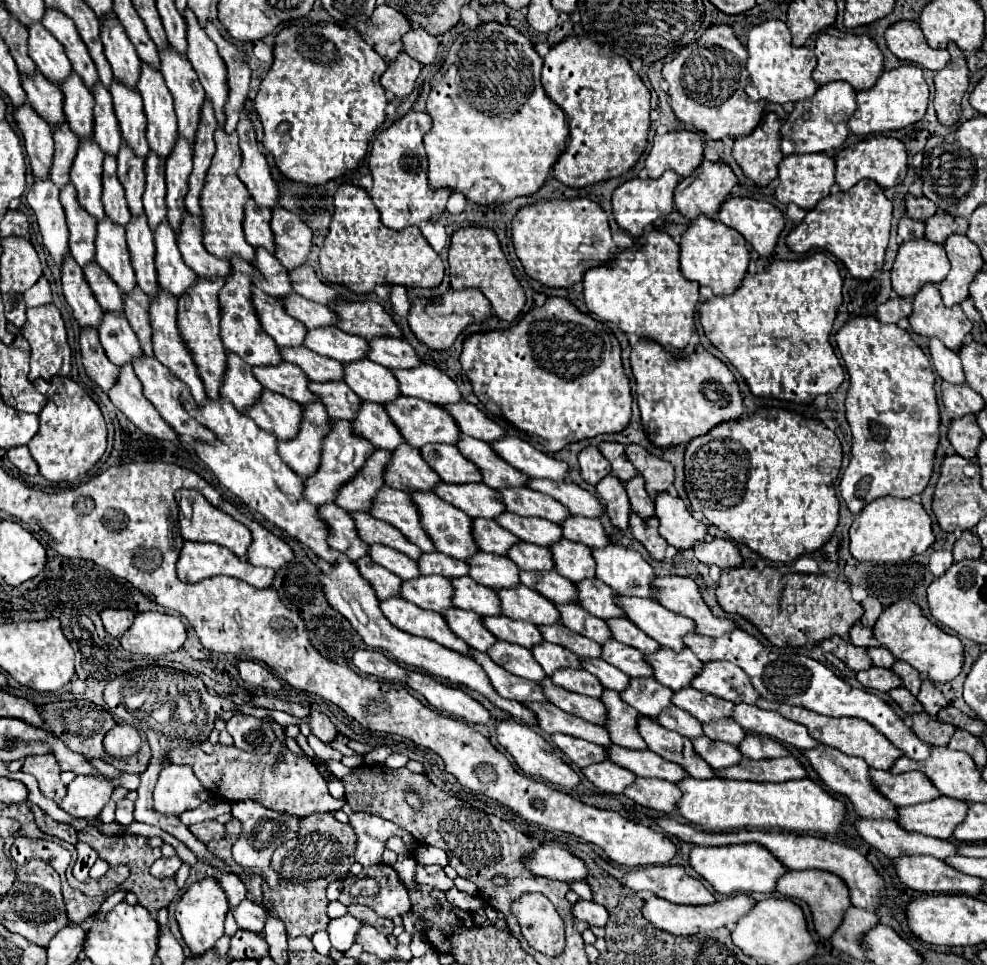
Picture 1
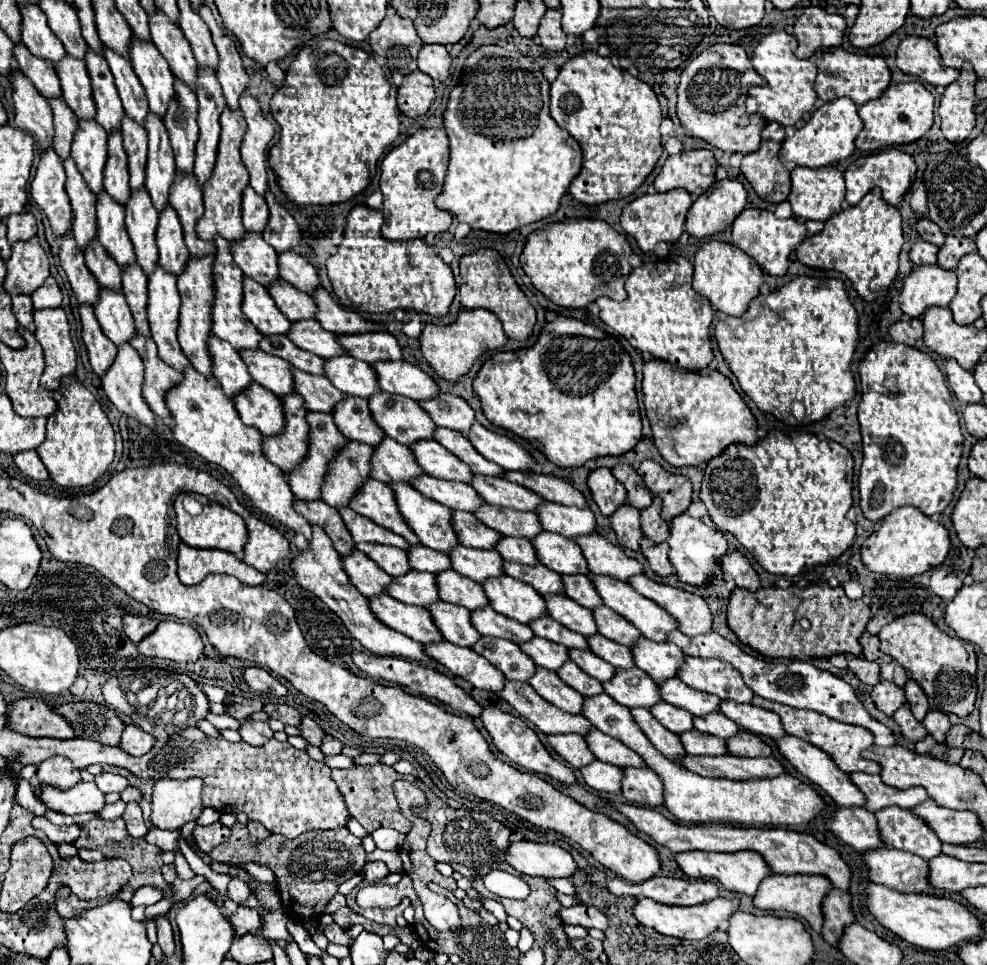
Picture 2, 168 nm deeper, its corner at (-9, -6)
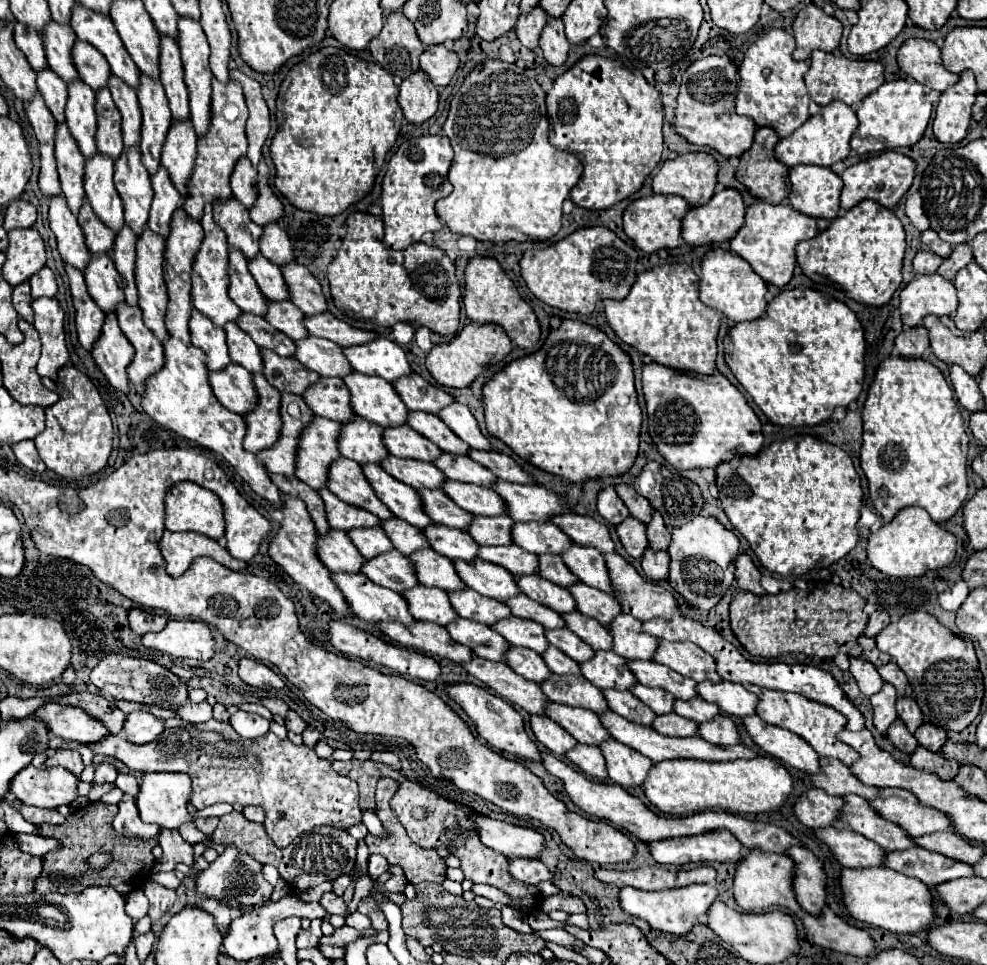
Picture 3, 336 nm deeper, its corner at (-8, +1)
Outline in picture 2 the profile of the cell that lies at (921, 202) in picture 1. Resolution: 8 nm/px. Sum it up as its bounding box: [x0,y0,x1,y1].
[917,218,945,248]

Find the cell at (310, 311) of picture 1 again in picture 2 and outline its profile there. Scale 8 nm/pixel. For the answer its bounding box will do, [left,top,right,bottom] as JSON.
[267,280,315,322]

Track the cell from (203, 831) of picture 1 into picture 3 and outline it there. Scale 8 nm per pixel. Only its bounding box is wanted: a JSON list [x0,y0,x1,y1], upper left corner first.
[194,817,218,837]

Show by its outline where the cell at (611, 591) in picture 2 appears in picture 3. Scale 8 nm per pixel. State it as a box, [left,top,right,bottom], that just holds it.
[564,545,614,595]

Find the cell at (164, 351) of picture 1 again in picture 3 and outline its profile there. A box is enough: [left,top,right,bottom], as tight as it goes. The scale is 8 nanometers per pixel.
[136,227,168,341]

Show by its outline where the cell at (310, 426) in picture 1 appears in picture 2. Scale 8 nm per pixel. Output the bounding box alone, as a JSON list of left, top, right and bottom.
[263,394,307,472]

